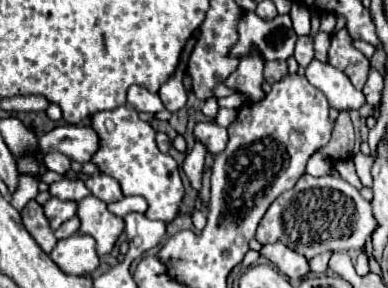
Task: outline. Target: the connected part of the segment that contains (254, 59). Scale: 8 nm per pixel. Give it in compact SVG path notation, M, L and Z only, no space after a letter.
M254 50L250 56L242 58L242 62L236 68L236 74L230 74L230 78L226 78L226 86L230 90L240 90L252 96L252 100L262 100L264 92L262 92L262 68L264 68L264 60L260 58L258 50Z

